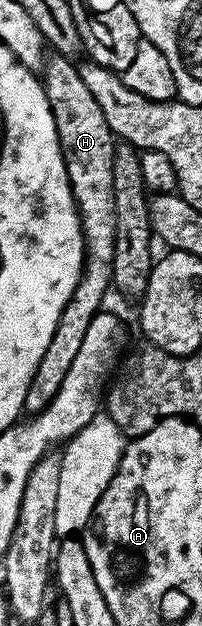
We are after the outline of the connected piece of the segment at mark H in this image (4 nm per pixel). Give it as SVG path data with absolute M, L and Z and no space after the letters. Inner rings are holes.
M50 55L43 69L43 83L51 114L55 118L55 130L59 134L71 194L81 219L85 265L81 267L81 277L67 306L63 306L63 314L59 314L55 334L51 334L51 342L39 361L39 370L35 370L31 386L27 386L24 411L29 414L43 411L51 398L59 394L59 386L63 386L63 378L67 378L67 370L71 370L71 362L75 362L79 354L83 338L91 326L91 318L102 311L105 291L110 291L113 283L115 258L115 190L111 175L115 143L113 131L107 126L107 118L103 118L103 110L99 110L99 102L95 102L91 90L87 90L80 67L70 57Z

